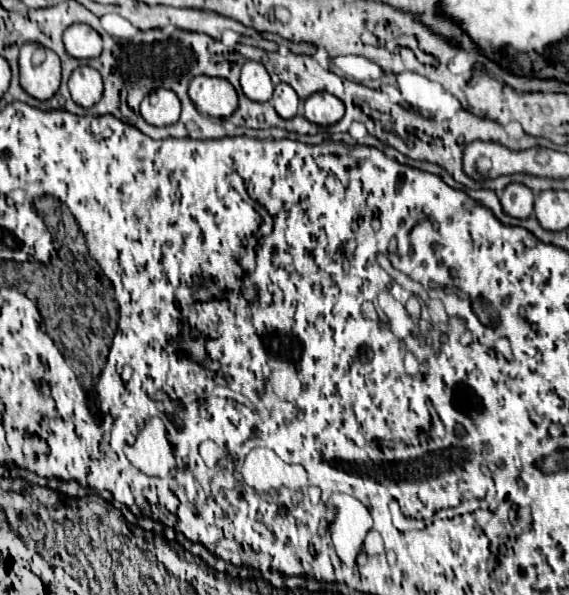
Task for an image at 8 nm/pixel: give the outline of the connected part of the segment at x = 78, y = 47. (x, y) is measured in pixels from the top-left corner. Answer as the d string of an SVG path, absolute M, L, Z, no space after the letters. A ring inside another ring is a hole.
M75 23L63 31L63 45L73 59L93 59L101 55L103 39L97 31L89 29L89 25Z

